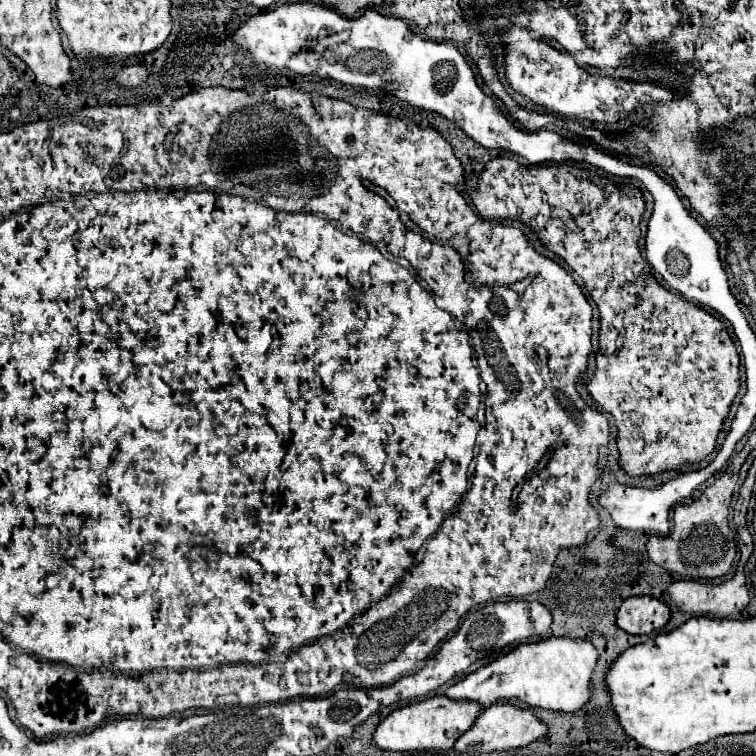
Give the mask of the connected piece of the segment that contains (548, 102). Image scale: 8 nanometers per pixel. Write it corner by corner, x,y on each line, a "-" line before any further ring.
516,25
508,35
506,79
514,91
536,105
542,105
544,109
556,111
566,117
600,123
616,123
618,119
624,119
638,109
648,109
656,103
668,103
672,99
672,91
656,83
632,83
624,79
590,75
574,63
572,55
556,51
544,41
532,39
526,29
520,29

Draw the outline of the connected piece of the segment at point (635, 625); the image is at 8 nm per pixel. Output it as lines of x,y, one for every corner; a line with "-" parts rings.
650,595
626,599
616,617
618,627
632,635
648,635
660,631
662,627
666,627
668,621
670,621
668,605

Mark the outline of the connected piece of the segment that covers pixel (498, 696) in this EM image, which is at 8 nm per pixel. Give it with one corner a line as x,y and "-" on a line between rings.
548,637
538,643
524,643
490,665
466,675
462,681
448,687
446,695
456,699
474,699
482,707
498,701
518,699
530,707
554,711
578,711
592,699
592,673
598,661
598,651
584,639

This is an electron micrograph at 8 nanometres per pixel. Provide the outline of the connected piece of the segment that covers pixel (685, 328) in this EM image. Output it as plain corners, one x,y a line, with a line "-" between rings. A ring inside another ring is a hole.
496,157
496,159
492,159
492,161
488,161
484,165
484,171
480,175
480,181
478,181
478,187
474,191
470,191
470,197
472,197
480,217
484,217
484,219
518,219
524,225
528,225
530,231
538,237
538,241
548,251
552,251
560,259
564,259
572,267
572,271
576,271
582,277
584,287
588,289
590,297
598,305
598,311
600,311
600,343
598,343
598,354
596,354
596,369
594,369
592,377
584,379
584,385
586,385
588,393
592,395
592,399
604,411
608,411
614,417
614,421
616,421
616,429
618,429
616,441
618,441
618,451
620,451
620,467
630,477
648,477
648,475
660,475
660,473
666,473
666,471
678,471
686,463
694,465
694,463
700,463
702,459
706,459
716,449
718,435
722,431
724,419
728,417
730,405
732,405
734,397
740,391
740,355
738,355
736,345
730,339
730,335
728,335
728,331
726,331
722,321
718,321
716,317
712,317
704,309
696,307
694,303
690,303
682,295
666,291
656,281
656,277
652,275
650,265
642,259
640,249
638,249
638,239
640,239
640,227
638,225
640,225
642,213
646,209
642,191
634,183
622,181
620,177
614,177
614,175
608,175
608,173
594,173
590,169
582,169
582,167
576,167
576,165
560,165
560,167
556,167
556,165
518,165
510,157
-
554,209
564,209
572,217
572,223
560,223
558,219
554,219
552,217

